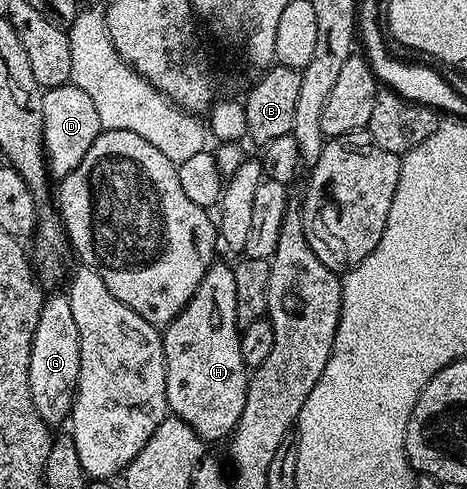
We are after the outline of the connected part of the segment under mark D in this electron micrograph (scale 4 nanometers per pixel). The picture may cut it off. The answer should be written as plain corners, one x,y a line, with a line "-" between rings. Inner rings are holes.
74,84
59,85
44,90
42,95
42,123
44,124
44,151
48,158
48,171
53,178
63,179
82,163
86,151
102,132
98,110
90,95

